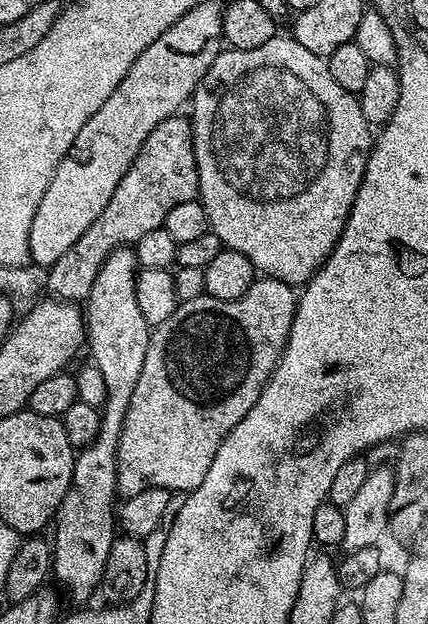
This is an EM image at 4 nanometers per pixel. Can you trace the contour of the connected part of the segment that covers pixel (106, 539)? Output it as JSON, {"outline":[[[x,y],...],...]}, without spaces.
{"outline":[[[134,247],[115,248],[109,254],[109,258],[105,258],[105,262],[101,266],[101,270],[97,270],[97,278],[93,278],[93,290],[87,295],[86,303],[91,304],[91,309],[88,307],[85,312],[87,322],[87,338],[85,341],[86,351],[91,351],[89,356],[90,363],[97,366],[97,370],[101,370],[102,377],[105,378],[105,402],[99,413],[99,429],[94,440],[82,449],[76,455],[75,465],[73,466],[73,478],[69,482],[69,490],[65,490],[65,498],[61,502],[58,512],[55,513],[53,521],[55,528],[55,540],[53,539],[53,576],[54,579],[59,579],[59,584],[72,596],[75,600],[87,600],[91,595],[96,595],[97,589],[103,582],[103,571],[105,570],[105,562],[109,558],[109,546],[115,541],[117,535],[117,489],[115,486],[115,475],[117,474],[117,446],[121,442],[121,430],[125,426],[125,414],[129,414],[129,402],[133,402],[133,390],[137,390],[137,378],[141,378],[141,366],[145,366],[145,354],[149,350],[149,342],[151,341],[152,325],[145,322],[145,314],[141,314],[141,310],[137,306],[137,286],[135,278],[137,275],[137,265],[135,262]]]}

